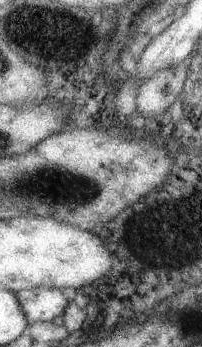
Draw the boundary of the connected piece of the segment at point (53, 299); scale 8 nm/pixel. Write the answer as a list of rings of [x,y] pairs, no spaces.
[[[44,287],[18,291],[16,298],[22,306],[22,312],[28,318],[28,324],[51,321],[56,316],[62,316],[69,302],[61,289],[45,289]]]

